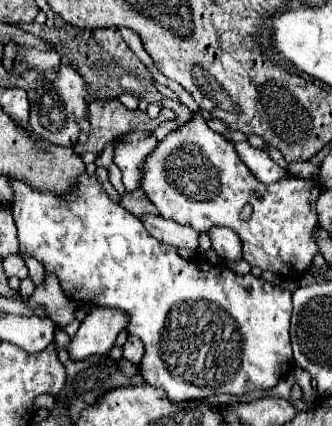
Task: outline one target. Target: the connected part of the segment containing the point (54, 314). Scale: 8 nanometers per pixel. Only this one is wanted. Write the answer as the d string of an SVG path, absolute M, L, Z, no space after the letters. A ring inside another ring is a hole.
M45 273L45 281L35 287L35 293L27 303L31 307L43 307L47 311L47 317L61 327L75 319L75 301L65 295L55 273Z

